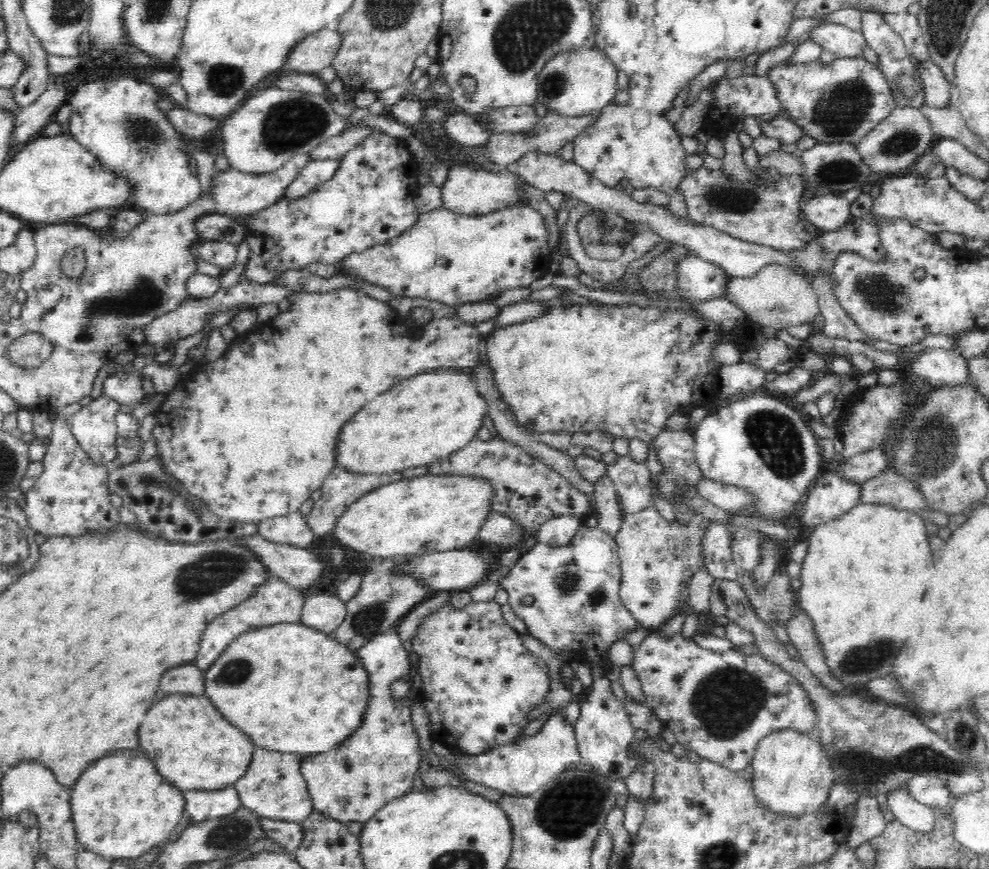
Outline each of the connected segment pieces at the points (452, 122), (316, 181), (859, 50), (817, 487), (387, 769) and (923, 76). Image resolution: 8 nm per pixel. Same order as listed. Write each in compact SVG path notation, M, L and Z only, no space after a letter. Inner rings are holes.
M456 112L454 116L448 116L443 126L446 126L445 135L459 142L464 148L472 147L481 151L491 135L475 116L466 112Z
M324 158L310 161L289 184L285 198L299 199L315 190L320 184L330 180L340 168L340 158Z
M820 23L809 30L810 39L822 50L836 54L838 58L862 57L867 46L861 30L851 30L847 23Z
M831 470L823 471L822 478L818 478L806 495L798 526L806 534L806 530L843 516L860 502L860 483L853 483Z
M398 625L391 631L369 640L357 650L356 655L362 661L363 669L367 672L368 696L370 696L362 724L348 740L344 740L344 744L340 744L326 753L300 757L301 776L304 776L304 781L308 784L313 807L322 815L328 815L329 818L343 824L347 822L364 823L392 799L398 799L414 790L414 780L419 774L420 763L424 756L421 754L419 735L412 721L413 710L404 702L405 697L394 698L390 688L396 680L405 680L408 684L412 684L410 695L413 695L415 682L414 672L412 672L414 660L411 659L410 652L398 635Z
M925 59L920 62L917 66L917 76L922 85L925 104L934 108L950 104L952 86L934 61Z

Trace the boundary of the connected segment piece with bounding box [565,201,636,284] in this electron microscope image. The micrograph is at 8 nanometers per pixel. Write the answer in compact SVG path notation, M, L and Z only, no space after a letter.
M579 201L579 203L569 211L565 238L569 255L574 259L580 271L590 275L593 279L603 284L608 284L624 276L626 270L630 267L630 263L636 260L630 260L630 262L628 262L628 260L624 260L624 254L616 261L594 259L587 254L578 232L578 222L580 222L583 217L592 215L595 212L599 212L599 210L590 206L590 204L586 204L586 202Z

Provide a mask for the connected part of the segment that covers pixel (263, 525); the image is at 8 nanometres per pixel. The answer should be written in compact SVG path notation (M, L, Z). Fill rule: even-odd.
M300 511L262 520L256 525L256 530L257 534L270 542L305 549L312 544L315 537L306 523L305 516Z

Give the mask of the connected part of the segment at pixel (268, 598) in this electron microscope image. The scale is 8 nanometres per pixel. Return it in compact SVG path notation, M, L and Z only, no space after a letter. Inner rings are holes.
M269 575L266 582L254 594L238 606L216 616L208 623L200 639L199 649L194 660L195 666L208 670L215 660L226 650L226 647L242 633L280 623L300 623L305 600L312 594L325 592L336 580L322 577L322 582L308 588L294 588L279 576Z

